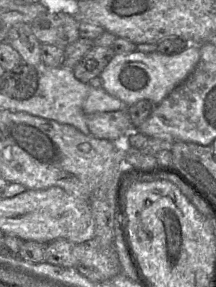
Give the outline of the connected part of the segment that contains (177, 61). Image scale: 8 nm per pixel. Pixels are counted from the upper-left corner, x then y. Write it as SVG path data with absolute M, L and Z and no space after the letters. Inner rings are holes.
M191 44L184 51L165 55L159 51L145 53L138 50L127 54L115 54L101 72L99 78L103 89L130 106L142 99L158 105L169 93L187 79L200 59L200 47Z

